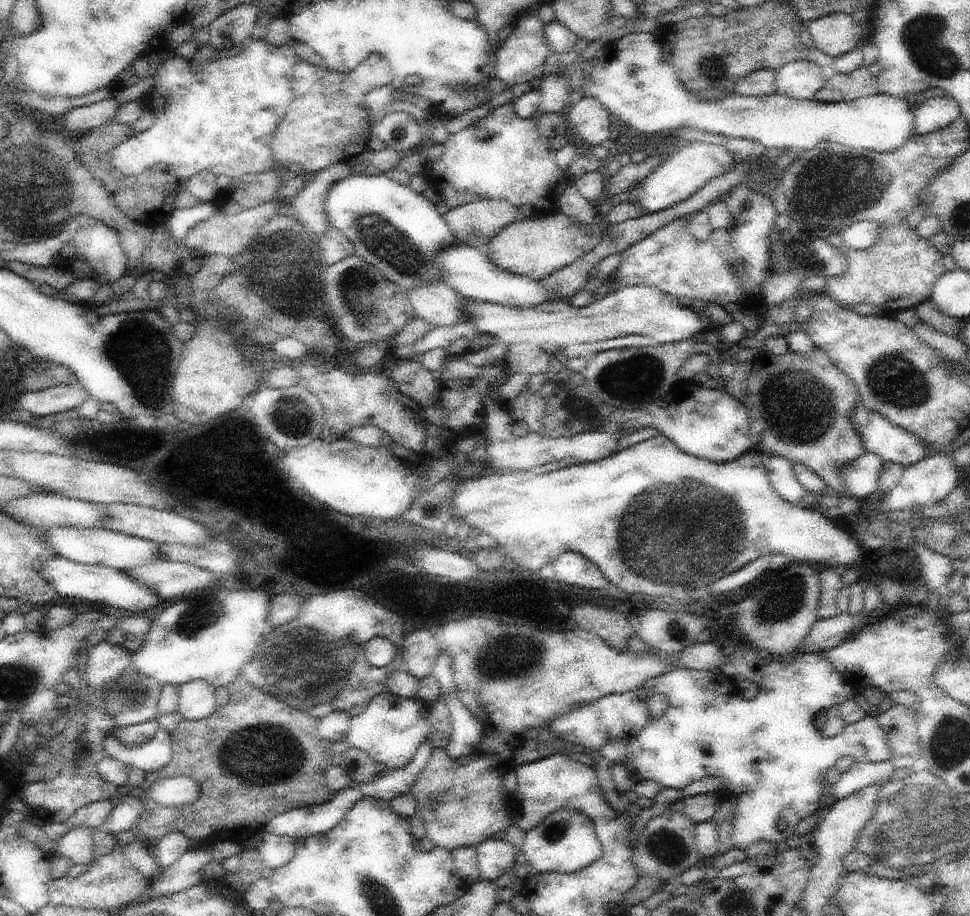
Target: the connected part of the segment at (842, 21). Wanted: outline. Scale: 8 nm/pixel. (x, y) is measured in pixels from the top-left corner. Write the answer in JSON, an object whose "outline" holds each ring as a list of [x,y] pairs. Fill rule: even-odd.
{"outline":[[[847,13],[828,14],[807,24],[814,45],[824,54],[838,58],[856,48],[864,30]]]}

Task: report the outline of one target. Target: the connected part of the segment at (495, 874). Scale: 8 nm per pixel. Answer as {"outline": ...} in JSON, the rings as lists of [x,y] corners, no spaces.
{"outline":[[[487,839],[483,841],[477,850],[478,867],[481,880],[498,879],[510,868],[515,866],[518,848],[507,840]]]}

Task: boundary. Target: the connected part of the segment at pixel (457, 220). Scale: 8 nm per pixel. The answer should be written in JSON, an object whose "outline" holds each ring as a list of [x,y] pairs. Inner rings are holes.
{"outline":[[[476,200],[462,204],[444,215],[448,228],[460,243],[488,256],[492,238],[516,221],[517,208],[506,200]]]}

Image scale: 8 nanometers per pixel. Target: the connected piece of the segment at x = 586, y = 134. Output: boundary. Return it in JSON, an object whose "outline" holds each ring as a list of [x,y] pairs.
{"outline":[[[590,96],[583,97],[566,113],[570,113],[568,123],[571,127],[571,136],[584,147],[610,144],[612,116],[600,100],[594,100]]]}

